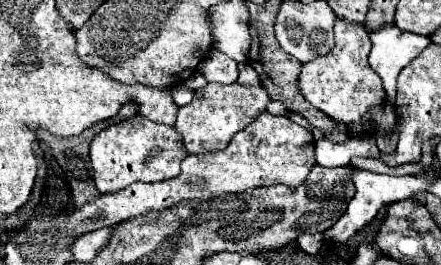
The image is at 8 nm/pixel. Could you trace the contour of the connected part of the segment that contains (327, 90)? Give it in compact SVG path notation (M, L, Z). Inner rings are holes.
M336 19L336 45L324 57L308 61L300 69L298 85L302 95L322 113L332 117L338 123L348 127L350 137L368 137L372 135L372 123L368 109L372 105L380 105L386 101L384 87L380 85L380 77L368 65L368 53L372 41L368 41L368 31L362 25L348 25L348 21Z

